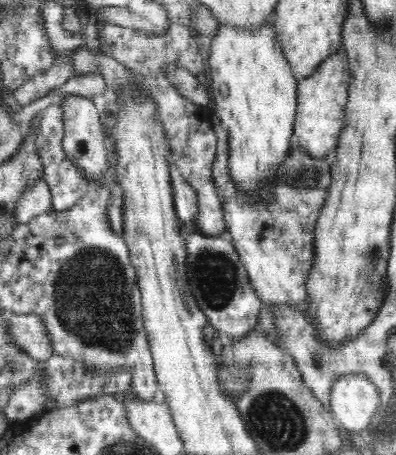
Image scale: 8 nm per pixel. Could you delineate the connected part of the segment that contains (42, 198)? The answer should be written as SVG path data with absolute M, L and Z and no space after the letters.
M43 177L38 184L34 184L30 190L26 190L20 196L20 200L16 200L14 221L16 224L28 224L36 216L52 210L52 195Z

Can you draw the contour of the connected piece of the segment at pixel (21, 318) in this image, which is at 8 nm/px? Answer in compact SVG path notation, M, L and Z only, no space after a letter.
M4 313L6 329L14 337L14 345L28 353L28 357L41 363L48 361L54 354L50 333L35 314Z

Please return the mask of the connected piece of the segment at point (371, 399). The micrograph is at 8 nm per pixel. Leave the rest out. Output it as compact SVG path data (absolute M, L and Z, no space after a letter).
M354 374L336 379L328 402L333 416L350 432L367 429L380 406L374 383L365 375Z

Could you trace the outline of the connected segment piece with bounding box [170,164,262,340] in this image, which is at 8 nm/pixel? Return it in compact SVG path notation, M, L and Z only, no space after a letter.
M174 164L170 166L170 179L172 179L172 191L174 191L174 209L186 238L186 277L188 277L192 296L204 315L208 317L212 327L224 332L233 340L244 338L250 330L255 330L254 326L257 324L262 301L256 294L247 270L232 244L231 234L226 230L222 232L222 236L216 238L198 232L196 230L196 212L198 212L196 191Z

